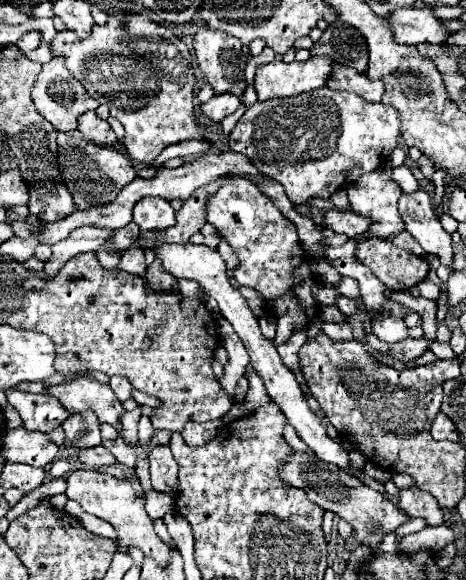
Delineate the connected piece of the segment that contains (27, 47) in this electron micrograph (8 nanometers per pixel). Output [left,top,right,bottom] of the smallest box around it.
[16,31,42,53]

